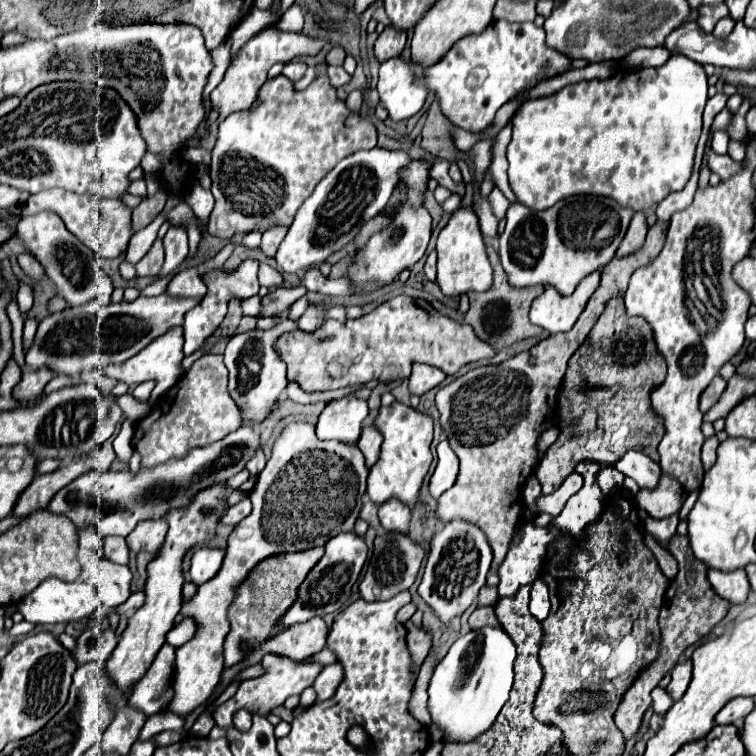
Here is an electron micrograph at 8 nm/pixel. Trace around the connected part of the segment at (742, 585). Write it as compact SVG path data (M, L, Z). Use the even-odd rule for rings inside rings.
M708 569L708 581L712 589L726 601L730 603L744 603L746 595L750 591L750 583L746 579L744 569L736 571L718 571L718 569Z

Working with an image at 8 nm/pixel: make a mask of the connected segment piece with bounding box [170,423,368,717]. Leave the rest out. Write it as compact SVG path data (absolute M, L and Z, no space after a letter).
M290 423L284 427L280 437L274 441L272 447L272 457L268 459L264 471L258 475L254 489L248 493L252 501L252 513L240 521L234 531L228 537L228 549L224 557L224 565L218 571L218 575L206 583L202 583L196 591L196 595L190 601L182 603L180 615L188 617L196 623L196 633L194 637L178 647L178 659L176 659L176 679L174 679L174 701L170 709L174 713L180 713L186 717L192 713L196 707L200 707L214 691L214 687L220 681L220 673L224 667L224 637L230 631L230 621L228 621L228 607L232 605L236 593L234 589L248 577L248 573L264 559L272 555L282 555L282 553L296 553L296 551L306 551L312 547L324 547L326 541L336 537L336 533L350 531L358 519L360 513L360 499L366 491L366 477L368 469L364 463L364 455L358 449L358 445L348 445L340 441L320 441L314 433L314 425L310 423Z

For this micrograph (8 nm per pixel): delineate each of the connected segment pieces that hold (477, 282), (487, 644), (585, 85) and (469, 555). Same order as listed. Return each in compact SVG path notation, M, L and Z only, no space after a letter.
M472 207L458 209L448 225L440 231L438 243L438 277L436 283L446 297L460 297L470 291L488 291L492 287L492 265L488 261L482 233L478 227L478 217Z
M482 627L462 635L434 669L428 687L428 707L432 721L440 725L444 737L468 743L496 721L502 705L508 701L514 677L516 645L500 627Z
M672 53L662 67L618 71L606 81L580 81L558 93L524 103L514 115L508 161L510 187L522 205L544 211L572 195L602 195L622 207L646 211L670 191L682 191L692 175L694 151L702 133L708 79L704 67L680 53Z
M460 519L450 521L430 539L428 563L418 593L434 609L440 621L448 625L456 615L462 615L478 597L478 591L486 583L490 563L492 563L492 549L482 529L468 521Z

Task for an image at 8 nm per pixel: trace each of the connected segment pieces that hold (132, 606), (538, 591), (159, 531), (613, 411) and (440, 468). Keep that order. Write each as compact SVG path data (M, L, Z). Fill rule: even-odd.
M137 591L133 592L126 603L120 605L115 609L115 611L122 615L123 613L126 613L128 610L128 614L134 613L138 608L140 608L145 602L145 595L143 591Z
M542 578L536 579L532 584L529 610L538 621L544 621L544 617L548 617L548 611L550 611L548 585L542 581Z
M158 519L158 521L142 521L136 525L136 529L128 535L126 543L130 547L130 551L138 553L138 551L148 551L148 553L156 553L166 539L168 533L168 521L166 519Z
M622 293L606 303L604 313L592 327L588 339L570 357L568 373L558 397L560 419L578 419L578 425L564 425L554 445L538 461L534 475L538 477L543 494L551 494L572 473L580 461L598 461L614 465L626 451L634 449L658 461L658 443L664 437L664 425L650 405L650 389L662 385L666 377L664 357L656 349L650 325L644 319L616 319L626 317L622 309Z
M444 439L438 443L438 465L430 479L432 497L438 499L444 491L448 491L456 483L456 477L458 477L458 457Z

